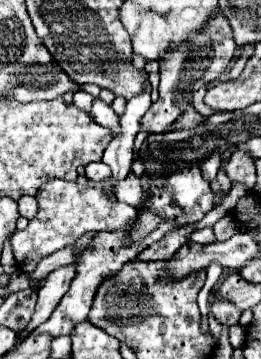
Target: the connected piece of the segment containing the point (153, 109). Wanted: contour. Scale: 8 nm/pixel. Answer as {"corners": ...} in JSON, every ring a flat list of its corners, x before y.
{"corners":[[220,16,218,20,210,22,208,28,192,38,192,44,180,46,178,50,172,52,162,52,160,56,160,98,150,106,150,110,144,114,142,128,148,132,164,134,168,132,174,122,192,106,192,94,200,88,206,86,208,82,214,82,226,72,230,66,232,58,236,56,236,42,232,40,232,32,228,26,228,20]]}

